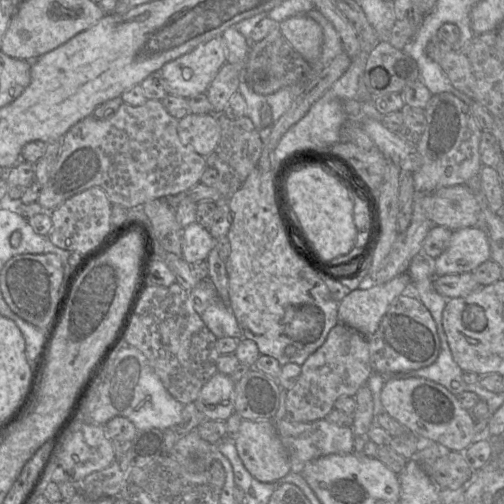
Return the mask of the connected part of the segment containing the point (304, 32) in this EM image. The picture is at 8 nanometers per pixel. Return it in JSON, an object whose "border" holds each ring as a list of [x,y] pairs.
{"border":[[[306,15],[291,16],[279,23],[285,40],[304,60],[311,63],[321,54],[323,32],[321,26]]]}

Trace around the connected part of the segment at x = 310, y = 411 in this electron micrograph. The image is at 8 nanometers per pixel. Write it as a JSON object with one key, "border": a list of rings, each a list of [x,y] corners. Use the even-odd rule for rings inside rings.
{"border":[[[339,322],[329,332],[324,344],[301,365],[296,384],[287,390],[285,419],[313,422],[324,419],[341,396],[355,396],[372,374],[369,343],[358,331]]]}

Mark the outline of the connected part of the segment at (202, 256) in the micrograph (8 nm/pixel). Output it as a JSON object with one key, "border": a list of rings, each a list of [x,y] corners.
{"border":[[[193,222],[183,229],[182,258],[189,264],[206,260],[215,246],[216,239],[198,222]]]}

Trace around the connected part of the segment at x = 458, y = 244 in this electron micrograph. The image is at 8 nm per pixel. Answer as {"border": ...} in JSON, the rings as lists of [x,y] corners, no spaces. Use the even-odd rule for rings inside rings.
{"border":[[[478,227],[452,231],[447,249],[435,258],[435,276],[469,273],[490,259],[485,233]]]}

